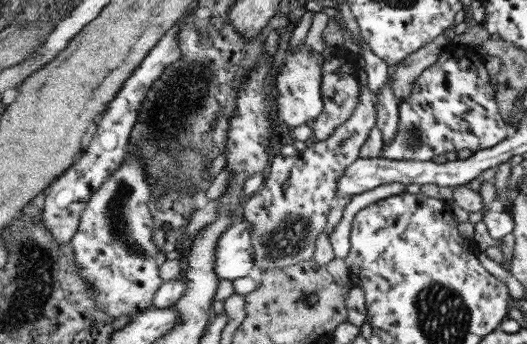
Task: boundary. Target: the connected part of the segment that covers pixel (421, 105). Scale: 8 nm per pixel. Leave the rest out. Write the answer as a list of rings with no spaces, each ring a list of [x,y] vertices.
[[[455,43],[448,47],[434,66],[424,71],[416,80],[410,99],[401,104],[401,121],[398,135],[392,143],[384,146],[383,157],[392,160],[434,161],[436,156],[460,150],[484,151],[496,147],[508,136],[505,117],[501,115],[500,104],[494,98],[494,90],[488,78],[485,57],[474,46],[459,46]]]

